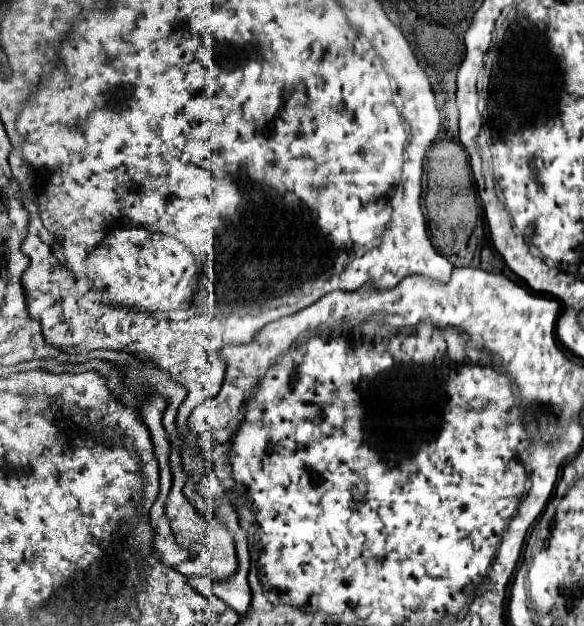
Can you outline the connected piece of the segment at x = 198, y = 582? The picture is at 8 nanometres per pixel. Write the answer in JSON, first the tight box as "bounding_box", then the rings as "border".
{"bounding_box":[188,576,214,594],"border":[[[188,576],[188,580],[190,580],[190,586],[194,590],[202,592],[202,594],[206,594],[206,582],[208,582],[210,584],[210,590],[214,594],[214,578],[210,578],[210,576]]]}

